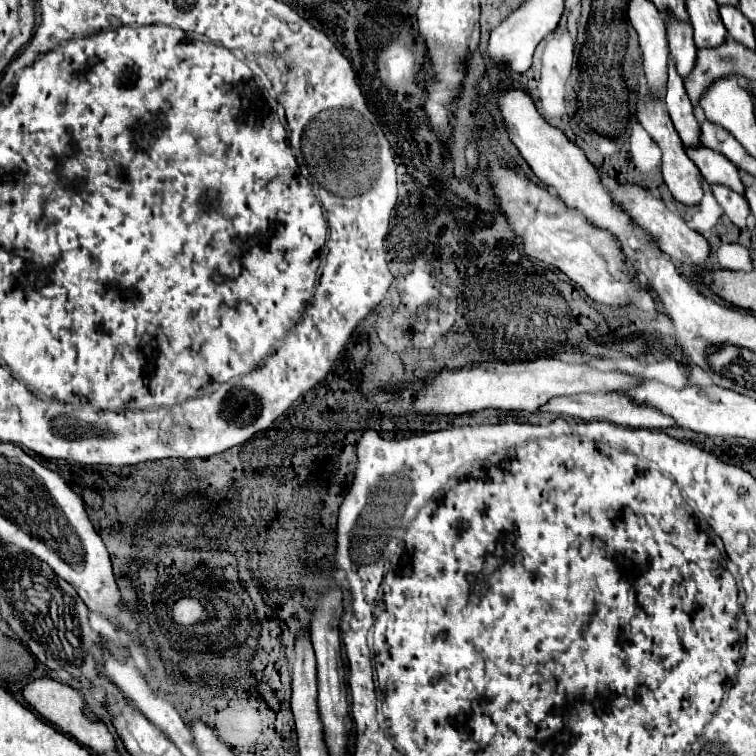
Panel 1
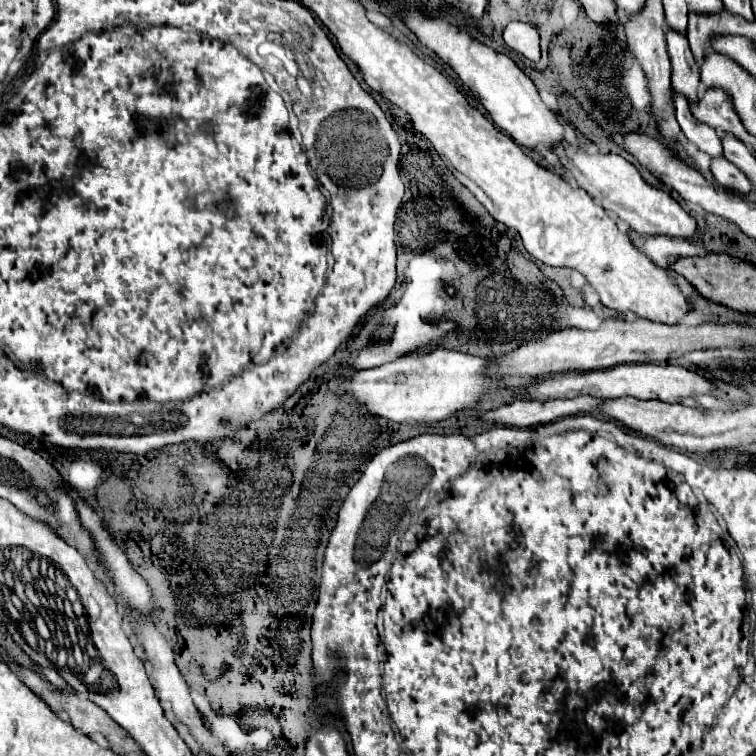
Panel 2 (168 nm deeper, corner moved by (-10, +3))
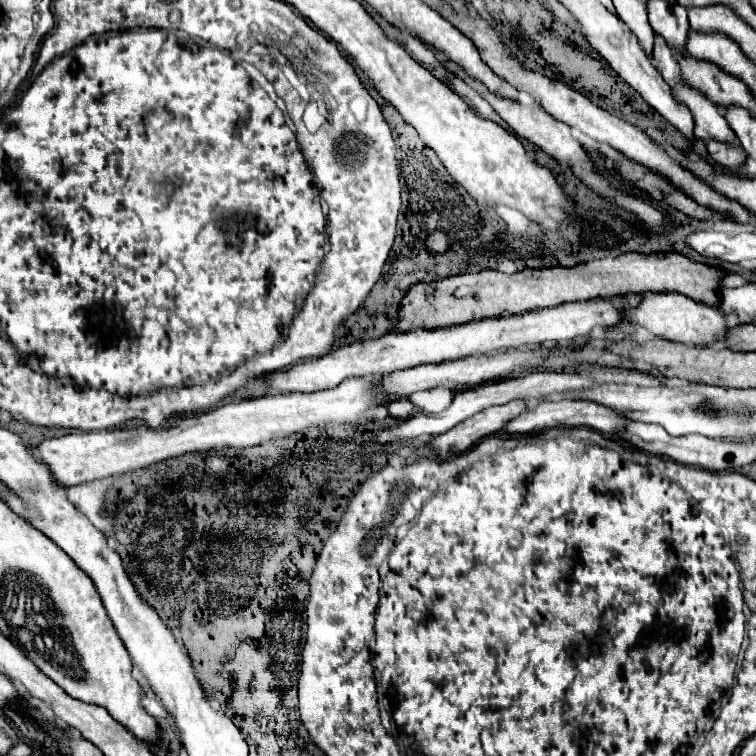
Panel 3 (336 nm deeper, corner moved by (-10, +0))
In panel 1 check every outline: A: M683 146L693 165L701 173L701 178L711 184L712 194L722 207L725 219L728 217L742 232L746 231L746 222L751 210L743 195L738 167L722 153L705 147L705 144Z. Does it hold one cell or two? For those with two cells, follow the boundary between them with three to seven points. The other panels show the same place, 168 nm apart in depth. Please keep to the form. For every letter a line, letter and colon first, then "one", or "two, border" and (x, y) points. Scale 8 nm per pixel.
A: two, border (711, 185), (725, 184), (742, 194)

